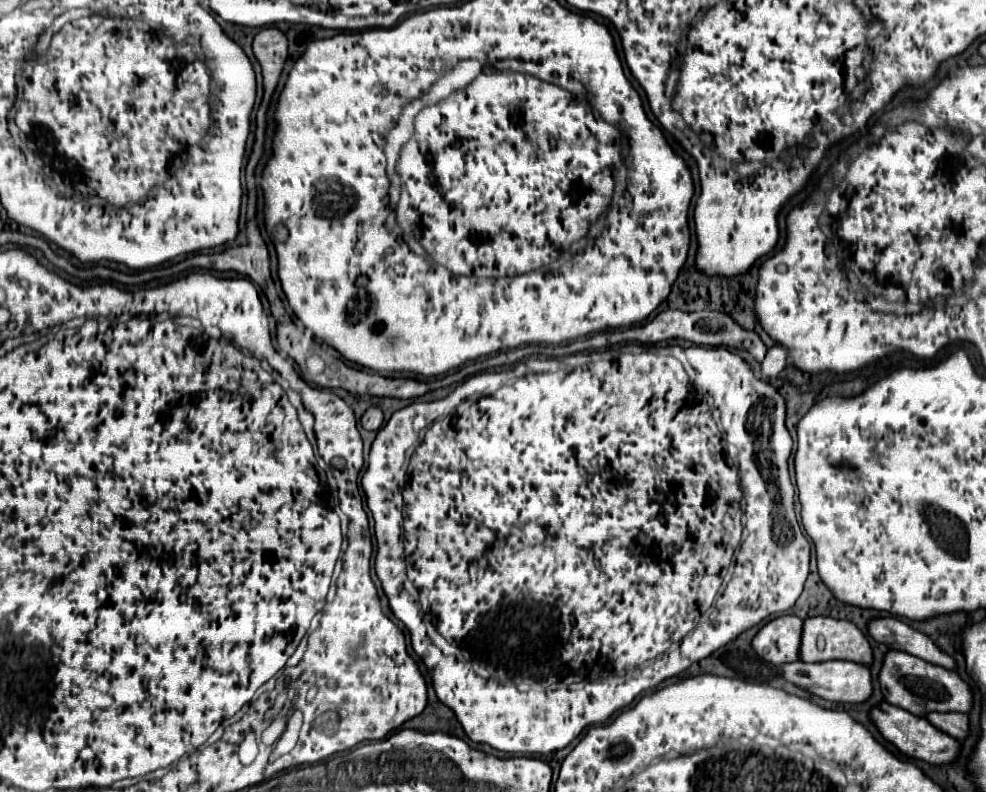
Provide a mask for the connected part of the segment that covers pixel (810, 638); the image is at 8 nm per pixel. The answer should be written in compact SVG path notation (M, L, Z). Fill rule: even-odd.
M811 617L803 625L801 659L809 661L809 663L829 661L829 659L847 659L853 663L871 665L873 663L873 651L871 651L867 637L851 621L841 621L841 619L833 619L833 617Z

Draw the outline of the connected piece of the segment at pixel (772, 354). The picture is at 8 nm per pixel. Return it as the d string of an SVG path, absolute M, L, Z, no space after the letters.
M775 345L767 351L767 357L761 363L761 371L767 379L777 377L787 365L787 349L783 349L781 345Z

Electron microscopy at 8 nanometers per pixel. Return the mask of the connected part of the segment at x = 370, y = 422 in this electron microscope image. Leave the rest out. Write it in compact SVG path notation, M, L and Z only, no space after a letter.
M369 407L361 417L361 427L367 431L379 429L383 423L383 411L379 407Z

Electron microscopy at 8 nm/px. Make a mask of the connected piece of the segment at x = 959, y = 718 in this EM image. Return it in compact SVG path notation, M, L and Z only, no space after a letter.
M929 713L927 721L959 741L967 739L969 735L969 719L963 713Z

